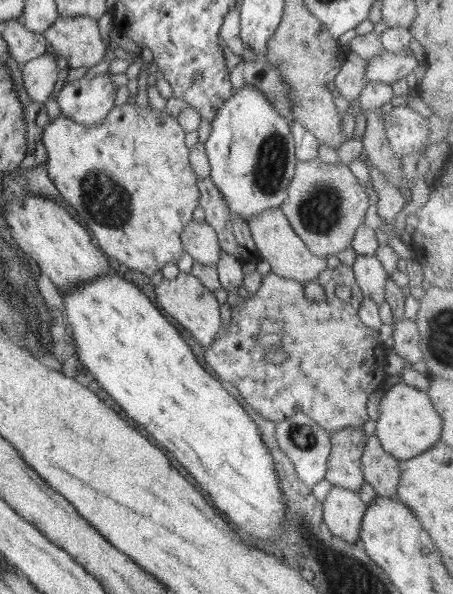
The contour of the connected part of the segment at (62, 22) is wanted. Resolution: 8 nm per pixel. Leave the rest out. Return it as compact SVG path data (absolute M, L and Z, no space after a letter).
M58 16L58 18L43 32L49 49L57 51L63 58L68 60L69 68L93 68L99 64L105 54L107 47L99 33L99 25L93 18L87 16Z

